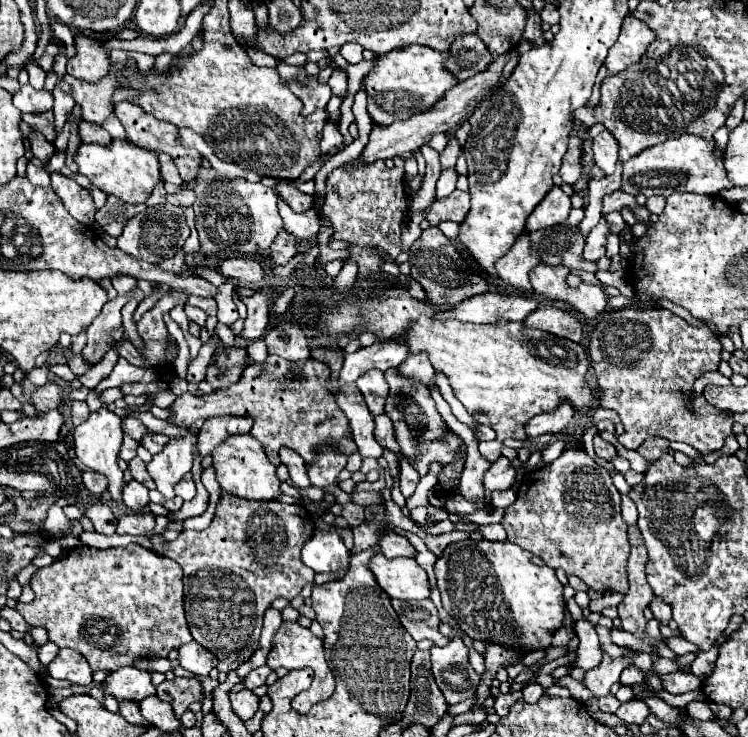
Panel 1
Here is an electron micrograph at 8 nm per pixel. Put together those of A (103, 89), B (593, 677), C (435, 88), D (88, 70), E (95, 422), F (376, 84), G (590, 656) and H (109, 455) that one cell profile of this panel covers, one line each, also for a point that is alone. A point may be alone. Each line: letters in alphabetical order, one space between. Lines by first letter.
A
B
C F
D
E H
G

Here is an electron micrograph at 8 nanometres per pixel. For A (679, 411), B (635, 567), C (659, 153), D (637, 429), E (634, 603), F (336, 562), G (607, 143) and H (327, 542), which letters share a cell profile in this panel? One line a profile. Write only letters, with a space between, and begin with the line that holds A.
A D
B E
C
F H
G

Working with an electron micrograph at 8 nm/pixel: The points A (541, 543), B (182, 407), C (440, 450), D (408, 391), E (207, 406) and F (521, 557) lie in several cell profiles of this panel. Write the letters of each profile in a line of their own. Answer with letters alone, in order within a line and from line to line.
A
B E
C D
F

